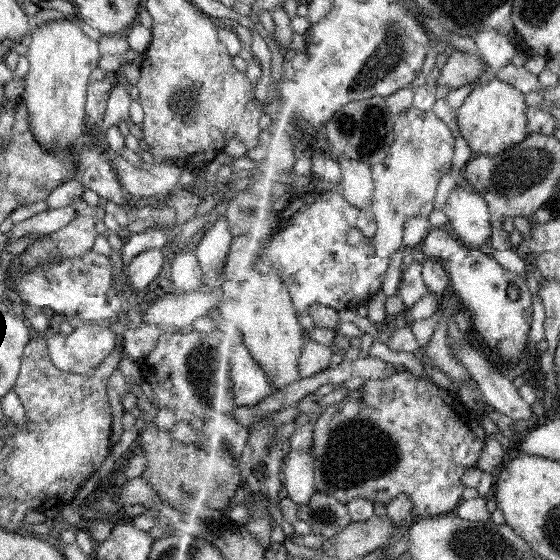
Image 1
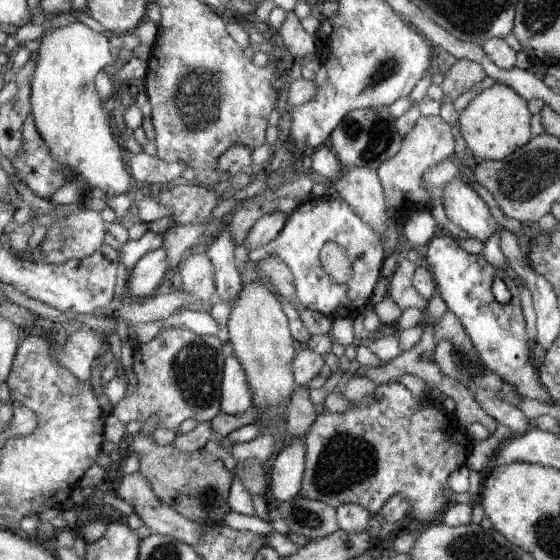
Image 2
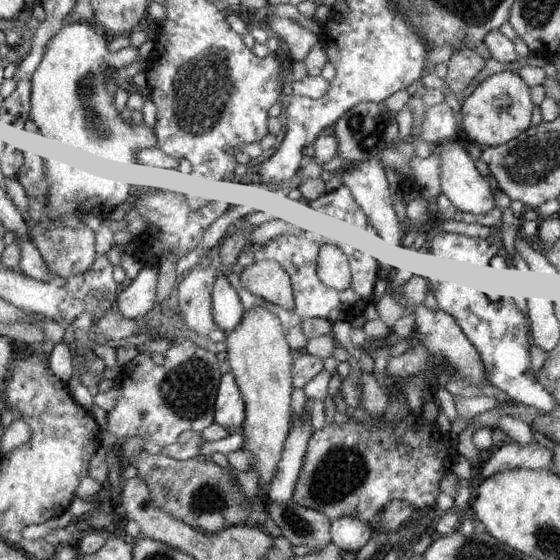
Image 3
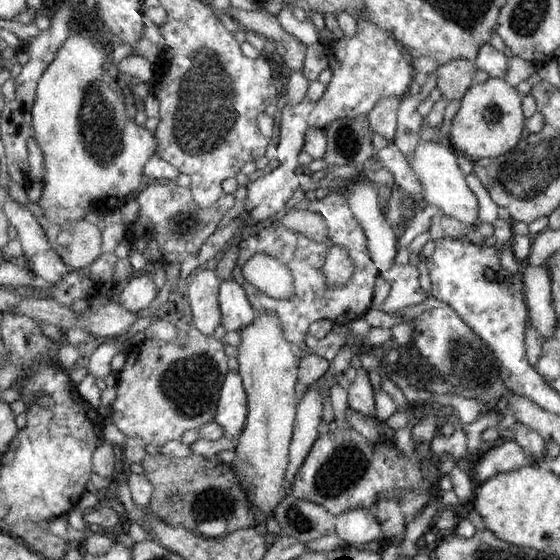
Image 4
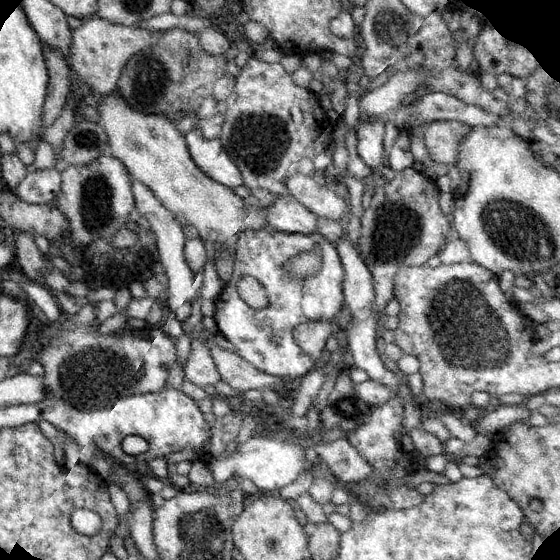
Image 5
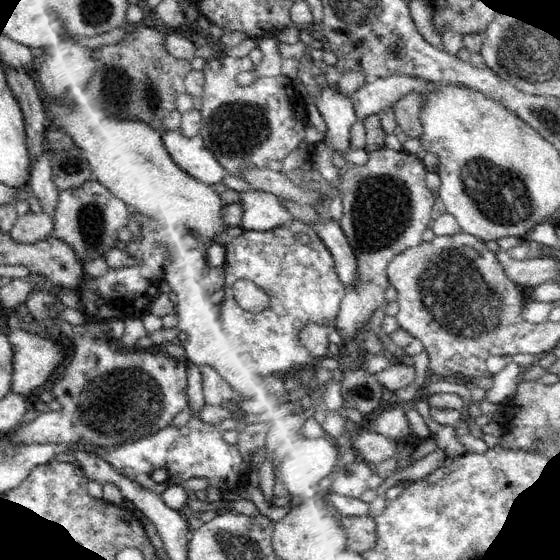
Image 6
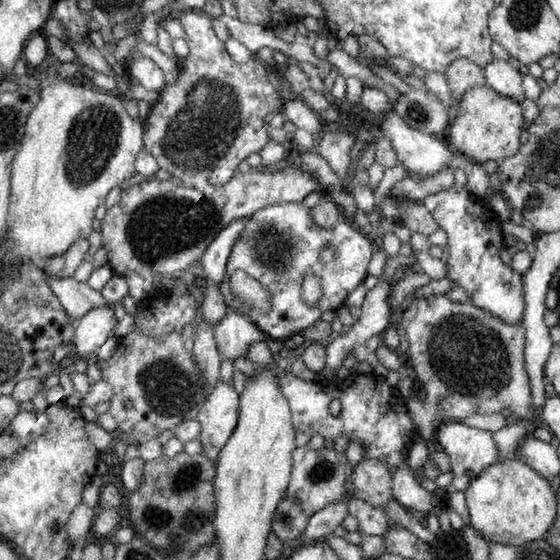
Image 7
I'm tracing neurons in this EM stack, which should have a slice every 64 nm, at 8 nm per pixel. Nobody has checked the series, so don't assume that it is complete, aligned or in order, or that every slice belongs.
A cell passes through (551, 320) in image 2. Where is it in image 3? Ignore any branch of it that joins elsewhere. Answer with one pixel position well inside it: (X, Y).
(546, 331)

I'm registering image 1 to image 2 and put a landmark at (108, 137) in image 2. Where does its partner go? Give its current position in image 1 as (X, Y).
(99, 142)

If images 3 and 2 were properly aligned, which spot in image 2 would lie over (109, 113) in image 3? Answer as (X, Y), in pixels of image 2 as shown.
(108, 119)

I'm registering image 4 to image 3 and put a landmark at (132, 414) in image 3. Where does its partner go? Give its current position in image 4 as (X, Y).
(139, 407)

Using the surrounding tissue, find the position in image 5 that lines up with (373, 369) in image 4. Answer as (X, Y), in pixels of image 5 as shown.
(153, 299)

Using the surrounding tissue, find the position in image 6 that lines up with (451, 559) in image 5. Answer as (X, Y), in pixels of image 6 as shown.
(490, 529)

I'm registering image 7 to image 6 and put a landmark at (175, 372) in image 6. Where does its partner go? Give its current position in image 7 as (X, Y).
(414, 323)

